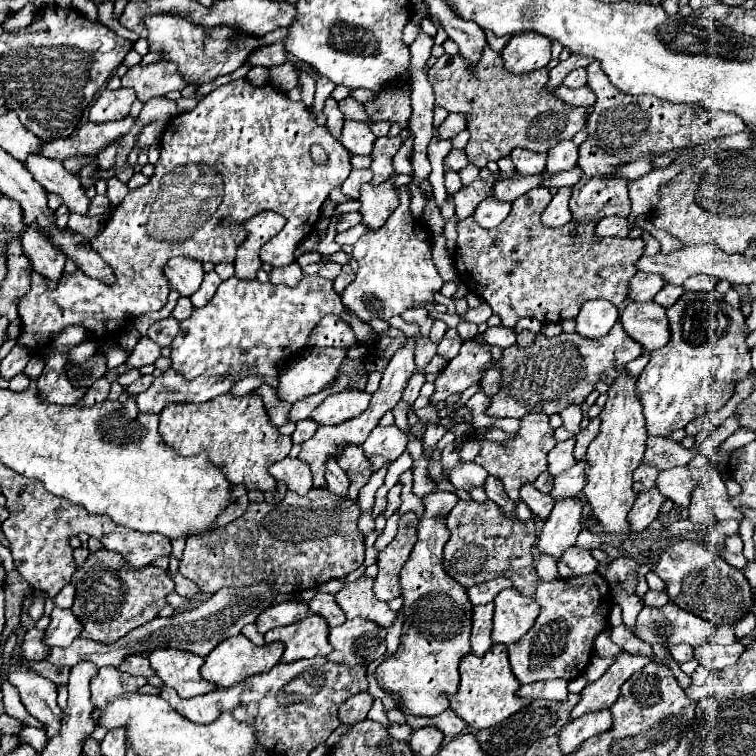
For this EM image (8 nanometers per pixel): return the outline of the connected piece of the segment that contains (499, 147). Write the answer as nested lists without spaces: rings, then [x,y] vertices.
[[[489,44],[481,50],[481,58],[475,70],[469,68],[469,62],[461,54],[443,54],[435,66],[429,70],[429,82],[435,90],[435,104],[443,106],[449,112],[465,112],[469,116],[469,132],[471,142],[465,146],[469,162],[477,168],[485,168],[487,162],[499,160],[511,154],[513,148],[527,148],[533,152],[547,152],[555,144],[563,140],[571,140],[579,130],[585,128],[587,110],[579,106],[563,104],[559,98],[551,96],[551,92],[543,92],[543,84],[547,82],[547,68],[531,70],[527,74],[511,74],[501,60],[501,54],[489,48]]]

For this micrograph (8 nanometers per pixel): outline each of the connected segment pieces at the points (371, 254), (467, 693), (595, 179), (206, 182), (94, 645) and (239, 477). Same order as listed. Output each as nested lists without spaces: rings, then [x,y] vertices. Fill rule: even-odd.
[[[401,186],[399,188],[399,208],[389,216],[389,220],[385,222],[383,228],[379,228],[377,232],[367,232],[363,234],[355,244],[353,244],[353,252],[351,256],[357,260],[359,264],[359,272],[355,276],[355,280],[349,284],[349,288],[341,294],[343,306],[347,308],[347,314],[369,322],[373,318],[391,318],[393,314],[401,314],[405,308],[411,308],[413,304],[419,302],[433,302],[433,292],[437,292],[443,286],[441,276],[437,274],[437,268],[431,262],[431,234],[417,222],[413,222],[409,206],[405,202],[409,202],[409,194],[407,188]]]
[[[495,644],[485,656],[467,654],[461,660],[459,670],[461,670],[461,684],[457,694],[449,696],[449,704],[451,704],[451,710],[475,730],[491,728],[529,704],[527,698],[519,698],[515,694],[521,684],[509,668],[507,648],[503,644]]]
[[[599,64],[587,66],[589,82],[587,86],[595,92],[597,102],[587,120],[587,140],[579,146],[577,166],[583,170],[581,180],[571,188],[569,208],[573,212],[573,222],[589,224],[599,222],[609,216],[627,218],[631,214],[631,200],[627,194],[627,180],[617,178],[617,170],[625,164],[643,158],[657,156],[671,150],[695,148],[707,144],[713,138],[733,134],[737,128],[735,114],[707,114],[701,106],[671,104],[653,96],[629,96],[607,80]]]
[[[247,78],[229,82],[215,88],[205,98],[197,102],[191,112],[183,112],[173,118],[161,138],[161,158],[155,164],[155,174],[147,186],[141,186],[125,196],[125,200],[115,206],[109,214],[101,232],[89,240],[91,248],[113,268],[115,282],[105,284],[85,276],[81,268],[73,274],[63,274],[57,288],[47,288],[47,278],[31,272],[31,290],[23,296],[19,306],[21,332],[17,346],[39,352],[47,348],[57,334],[67,326],[83,326],[87,334],[97,342],[111,342],[121,336],[127,322],[135,316],[161,310],[169,296],[169,282],[163,276],[163,266],[173,256],[195,256],[199,262],[233,262],[235,248],[243,240],[243,232],[237,228],[239,222],[259,214],[263,210],[273,210],[287,218],[283,230],[261,248],[261,262],[271,266],[291,264],[297,244],[309,236],[319,220],[321,204],[329,198],[329,192],[343,184],[349,176],[351,154],[349,150],[331,136],[325,126],[315,124],[315,116],[303,102],[293,102],[289,96],[271,84],[255,88]],[[321,144],[329,154],[327,166],[315,166],[311,162],[309,146]]]
[[[257,584],[255,588],[223,588],[215,592],[207,602],[199,604],[193,610],[179,612],[171,618],[153,618],[147,624],[131,630],[127,636],[119,638],[113,644],[101,644],[95,640],[85,640],[85,638],[75,638],[69,648],[51,648],[47,662],[55,666],[75,666],[83,660],[93,662],[97,668],[101,666],[115,666],[119,668],[125,656],[131,654],[149,654],[157,648],[177,648],[183,652],[191,652],[197,656],[207,656],[219,642],[225,638],[237,636],[241,628],[249,622],[255,622],[259,612],[271,606],[271,600],[277,594],[271,592],[271,588],[263,588],[263,584]]]
[[[231,392],[217,396],[203,404],[167,404],[159,414],[159,432],[163,440],[181,456],[197,456],[205,452],[209,460],[237,486],[245,484],[247,490],[275,490],[277,482],[267,468],[289,456],[293,446],[289,436],[281,436],[271,424],[267,408],[259,394],[233,396]]]

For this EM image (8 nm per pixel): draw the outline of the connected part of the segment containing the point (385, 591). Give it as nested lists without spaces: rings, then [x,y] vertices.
[[[403,514],[403,522],[399,522],[395,540],[379,552],[379,558],[377,558],[379,574],[375,578],[373,592],[383,602],[389,602],[391,598],[401,594],[399,572],[407,562],[407,556],[415,544],[417,524],[419,524],[419,518],[415,514]]]

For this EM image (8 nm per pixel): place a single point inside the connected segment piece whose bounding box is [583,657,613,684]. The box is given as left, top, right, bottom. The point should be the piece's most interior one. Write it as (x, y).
(597, 667)

